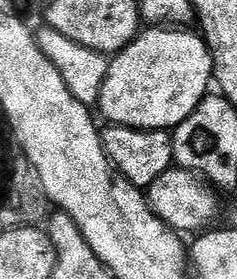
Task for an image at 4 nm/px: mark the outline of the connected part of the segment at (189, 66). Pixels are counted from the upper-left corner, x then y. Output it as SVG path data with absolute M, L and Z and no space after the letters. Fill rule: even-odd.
M147 29L108 62L105 85L101 85L101 97L97 111L107 118L108 124L117 127L133 127L140 131L167 131L185 121L209 94L213 83L213 60L207 41L202 34L191 29Z

